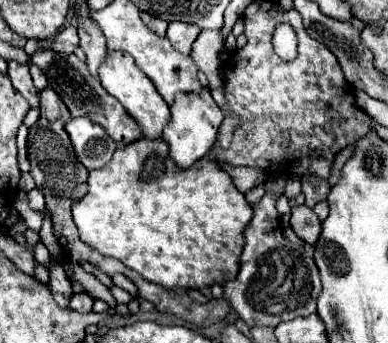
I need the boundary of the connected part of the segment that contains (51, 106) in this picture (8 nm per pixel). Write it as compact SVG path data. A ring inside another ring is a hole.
M46 87L42 93L40 93L40 119L34 127L30 127L30 135L28 135L28 161L32 165L30 169L30 175L34 177L34 183L36 187L44 193L46 197L46 209L50 211L52 215L52 223L54 223L54 237L58 241L58 245L62 247L62 253L64 253L64 259L70 261L70 263L76 263L80 265L82 261L90 263L94 269L106 273L108 277L116 275L116 273L122 273L126 277L130 277L136 285L138 285L138 291L142 293L142 297L146 301L152 303L152 291L164 291L160 285L154 285L150 281L146 281L144 277L140 277L136 271L128 269L126 265L120 265L120 261L112 261L100 253L96 253L94 249L88 249L88 245L84 245L78 237L78 229L72 221L72 205L76 201L80 201L86 191L88 191L88 169L76 159L76 153L74 153L74 147L70 143L70 137L64 129L64 125L72 119L68 107L64 105L64 101L50 89Z

